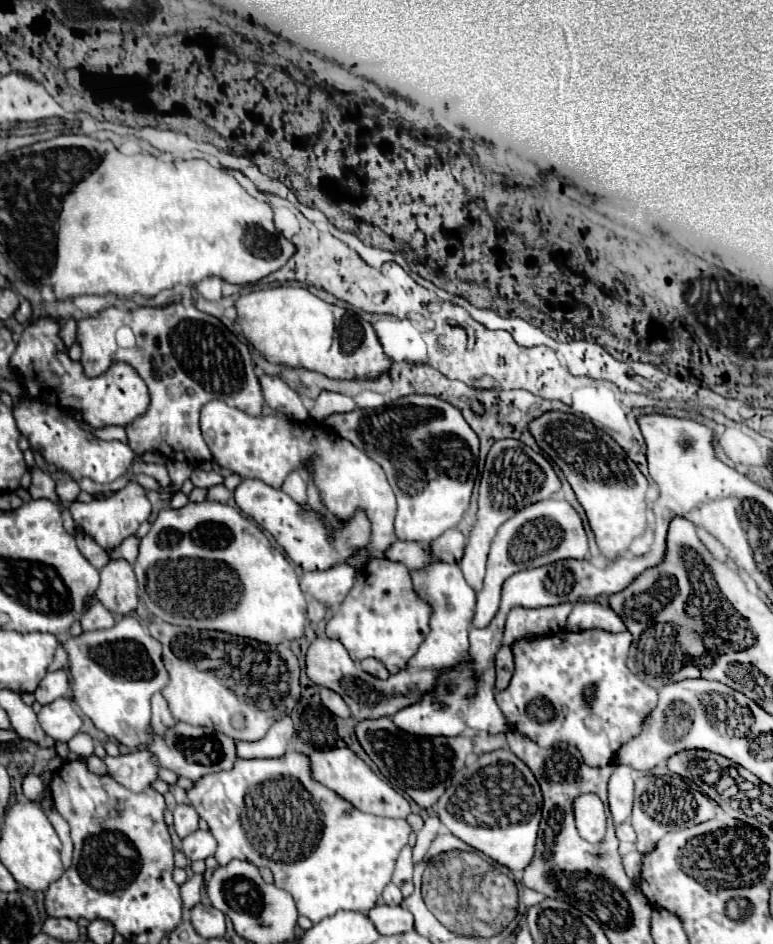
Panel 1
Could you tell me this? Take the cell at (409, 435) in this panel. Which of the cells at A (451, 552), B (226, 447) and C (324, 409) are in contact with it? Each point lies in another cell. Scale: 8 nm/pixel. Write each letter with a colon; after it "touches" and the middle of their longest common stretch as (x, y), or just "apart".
A: touches (442, 534)
B: touches (378, 465)
C: touches (337, 412)

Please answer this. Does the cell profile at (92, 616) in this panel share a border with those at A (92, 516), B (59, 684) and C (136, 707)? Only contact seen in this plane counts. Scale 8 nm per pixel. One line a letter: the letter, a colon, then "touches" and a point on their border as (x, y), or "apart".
A: apart
B: apart
C: touches (101, 629)

